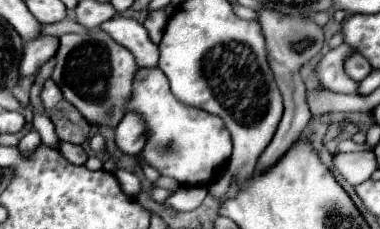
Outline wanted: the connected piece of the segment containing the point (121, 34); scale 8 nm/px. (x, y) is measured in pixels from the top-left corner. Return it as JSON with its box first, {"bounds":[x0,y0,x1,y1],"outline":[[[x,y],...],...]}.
{"bounds":[100,17,160,67],"outline":[[[114,17],[114,19],[108,19],[106,23],[102,23],[100,29],[106,31],[112,39],[116,39],[116,43],[130,49],[136,57],[138,67],[156,67],[158,65],[160,51],[150,41],[148,31],[144,29],[142,23],[138,23],[134,19],[126,19],[126,17]]]}

